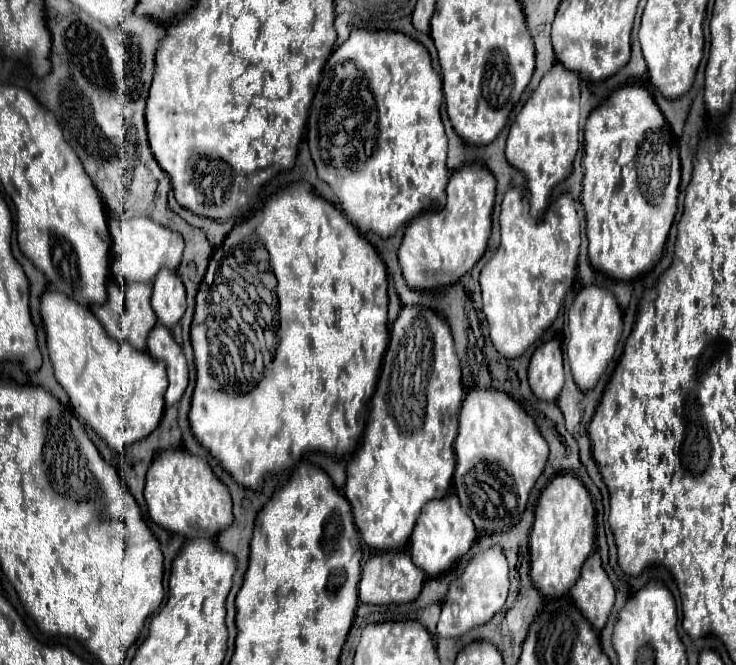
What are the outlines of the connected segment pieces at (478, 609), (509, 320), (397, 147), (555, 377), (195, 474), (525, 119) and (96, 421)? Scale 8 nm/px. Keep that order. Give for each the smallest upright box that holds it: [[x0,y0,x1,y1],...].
[[438,545,508,637],[480,187,580,359],[306,29,448,237],[528,339,564,401],[144,449,232,539],[506,63,580,217],[40,289,166,449]]

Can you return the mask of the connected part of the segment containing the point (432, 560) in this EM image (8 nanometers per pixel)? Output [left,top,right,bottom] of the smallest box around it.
[410,493,476,577]

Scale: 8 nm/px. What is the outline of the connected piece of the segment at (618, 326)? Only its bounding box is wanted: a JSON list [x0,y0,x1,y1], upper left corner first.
[566,285,622,391]

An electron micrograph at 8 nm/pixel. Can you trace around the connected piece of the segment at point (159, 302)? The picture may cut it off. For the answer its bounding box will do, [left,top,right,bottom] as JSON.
[152,267,186,327]

